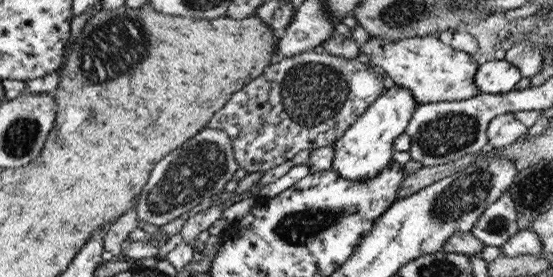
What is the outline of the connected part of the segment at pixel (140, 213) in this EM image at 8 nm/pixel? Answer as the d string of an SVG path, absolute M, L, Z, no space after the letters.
M215 128L201 130L197 136L193 136L181 146L181 162L179 148L167 154L165 160L157 162L151 172L149 184L145 184L140 191L139 203L135 207L137 218L147 224L161 227L191 210L193 214L203 212L214 204L213 200L227 194L227 182L237 170L239 163L235 160L231 137L225 131Z

